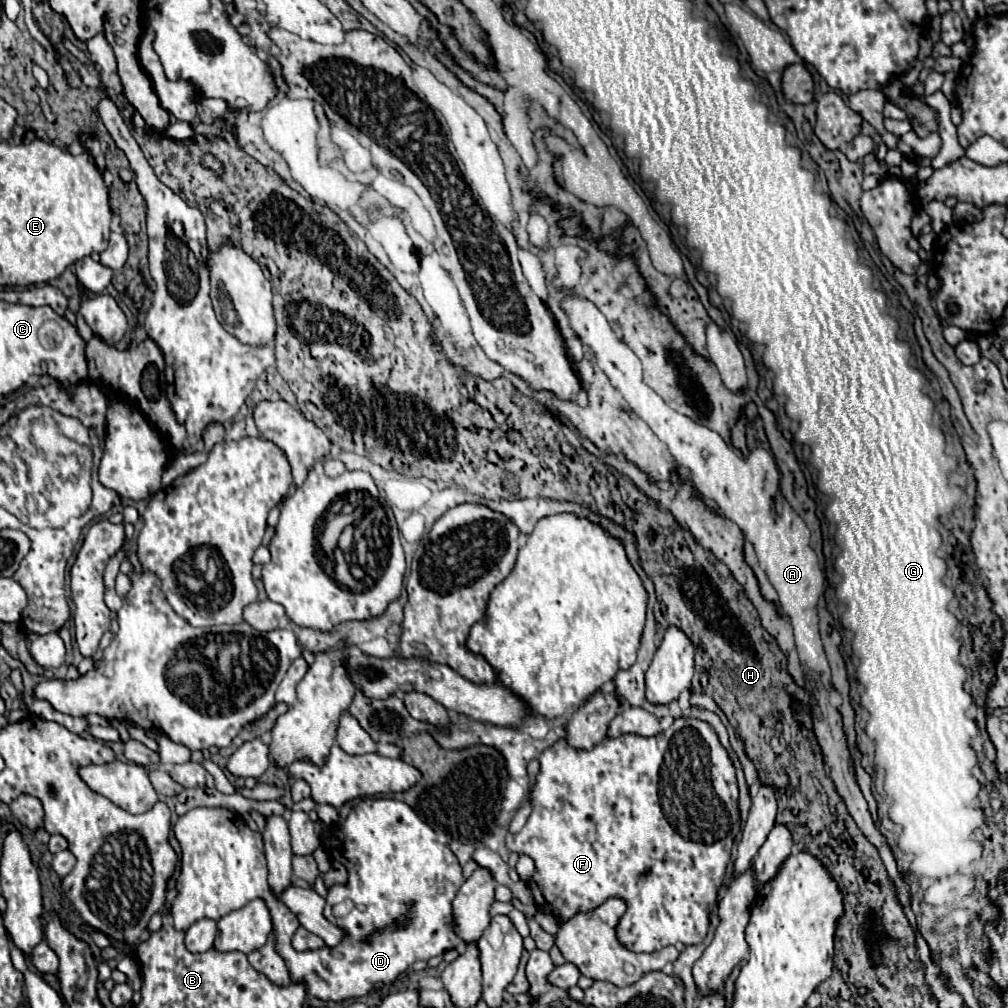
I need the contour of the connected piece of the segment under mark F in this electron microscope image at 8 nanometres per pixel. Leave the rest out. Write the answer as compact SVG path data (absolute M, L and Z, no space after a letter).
M679 717L675 719L665 731L651 735L651 737L641 737L633 733L625 733L619 737L605 737L601 743L597 743L589 751L581 751L571 747L565 739L557 741L553 747L545 749L539 757L541 771L537 775L537 783L533 789L533 811L525 823L525 827L513 837L511 833L507 835L507 847L509 851L525 853L535 861L535 875L533 881L529 883L529 889L533 893L535 905L545 911L555 915L561 923L569 921L577 913L587 913L605 903L609 897L621 897L627 905L627 911L623 913L623 937L617 937L617 941L627 947L629 951L643 951L643 953L653 953L663 949L665 945L675 945L675 943L685 943L685 945L695 945L701 943L709 931L711 925L711 913L717 903L717 893L723 885L725 873L727 873L727 863L731 859L731 847L733 839L739 831L739 789L737 789L737 779L735 779L735 767L733 761L727 753L727 749L719 743L717 733L713 727L701 719L689 719L689 717Z

